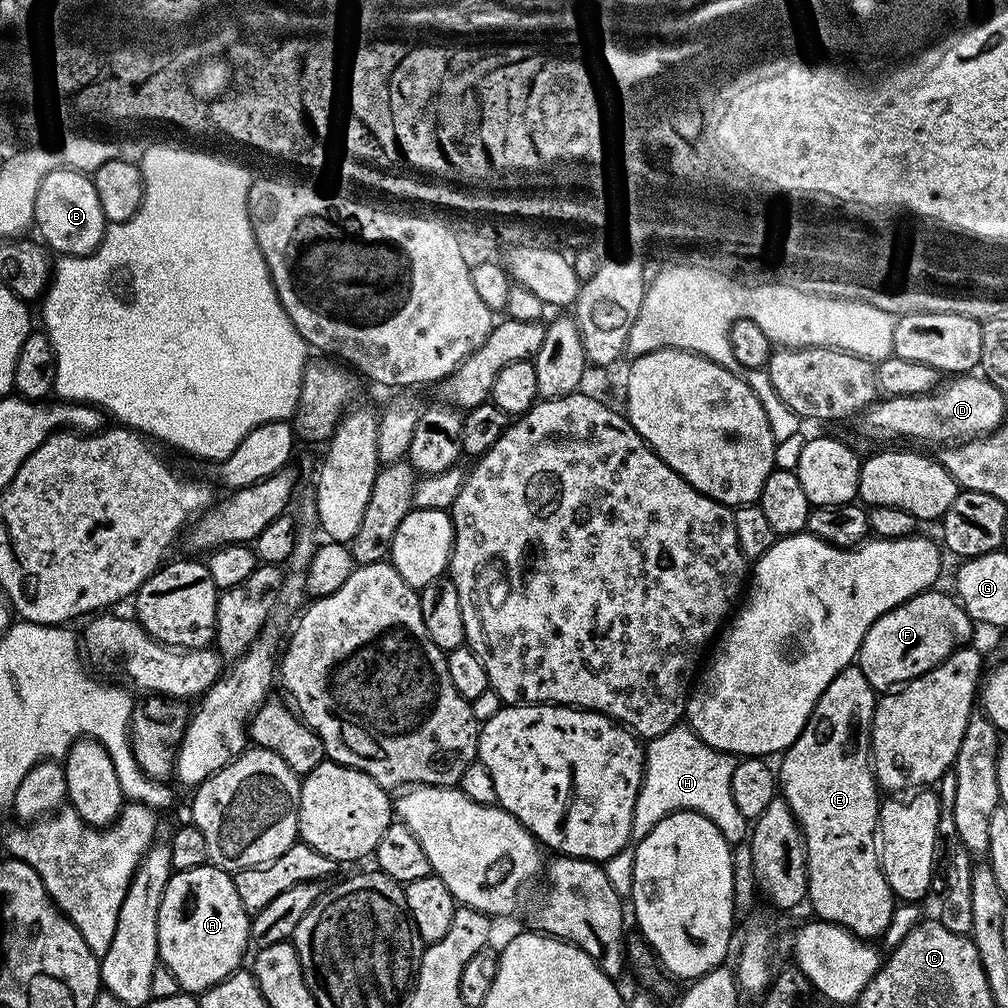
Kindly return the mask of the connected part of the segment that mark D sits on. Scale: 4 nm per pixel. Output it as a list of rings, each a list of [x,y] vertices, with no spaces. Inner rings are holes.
[[[960,374],[947,384],[941,383],[926,394],[917,396],[889,396],[881,399],[863,413],[864,428],[868,432],[893,432],[896,436],[905,436],[908,440],[921,440],[924,444],[951,446],[965,440],[975,440],[1005,423],[1004,404],[1006,397],[980,374]]]

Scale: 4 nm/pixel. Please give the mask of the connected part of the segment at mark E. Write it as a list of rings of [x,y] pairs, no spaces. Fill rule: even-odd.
[[[859,666],[843,668],[822,690],[802,734],[779,757],[778,788],[790,806],[800,832],[804,835],[804,857],[808,860],[808,898],[821,921],[836,924],[867,942],[883,937],[891,914],[898,905],[880,869],[878,821],[881,793],[870,759],[872,719],[876,713],[877,689],[866,682]]]

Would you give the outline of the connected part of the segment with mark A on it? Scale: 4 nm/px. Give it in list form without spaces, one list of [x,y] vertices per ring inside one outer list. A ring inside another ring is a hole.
[[[209,862],[194,870],[173,872],[162,894],[162,906],[158,910],[159,963],[166,965],[170,974],[178,978],[181,989],[188,994],[199,994],[225,980],[231,972],[237,971],[244,960],[244,951],[250,948],[248,926],[250,913],[238,898],[236,881],[227,872]]]

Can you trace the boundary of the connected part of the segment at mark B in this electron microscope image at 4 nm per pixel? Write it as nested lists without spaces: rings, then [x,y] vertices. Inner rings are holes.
[[[59,168],[46,178],[42,178],[42,186],[38,186],[38,194],[34,198],[34,228],[37,228],[39,239],[53,253],[60,256],[88,256],[104,240],[106,221],[102,214],[102,206],[98,203],[98,192],[94,190],[91,175],[75,172],[69,168]]]

